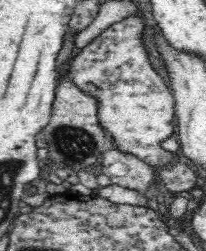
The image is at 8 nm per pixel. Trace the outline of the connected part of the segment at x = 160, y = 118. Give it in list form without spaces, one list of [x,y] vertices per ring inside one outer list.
[[[127,17],[123,21],[113,23],[107,31],[103,31],[99,37],[95,37],[89,45],[85,45],[69,63],[69,79],[87,95],[95,97],[99,101],[99,123],[105,129],[105,133],[111,137],[111,143],[127,155],[135,155],[141,161],[145,161],[151,167],[161,169],[163,165],[169,165],[173,161],[175,153],[169,153],[161,149],[161,143],[169,139],[175,133],[175,97],[171,87],[167,87],[165,79],[153,69],[149,61],[149,53],[143,43],[143,31],[147,23],[141,17]]]

